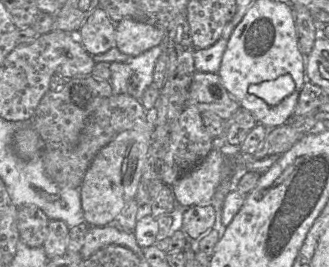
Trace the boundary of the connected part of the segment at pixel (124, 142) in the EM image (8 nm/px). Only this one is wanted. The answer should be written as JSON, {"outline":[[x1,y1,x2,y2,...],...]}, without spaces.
{"outline":[[126,130,98,152,79,188,84,220,88,226,115,224,118,214,135,198,150,144,151,133,148,130]]}

